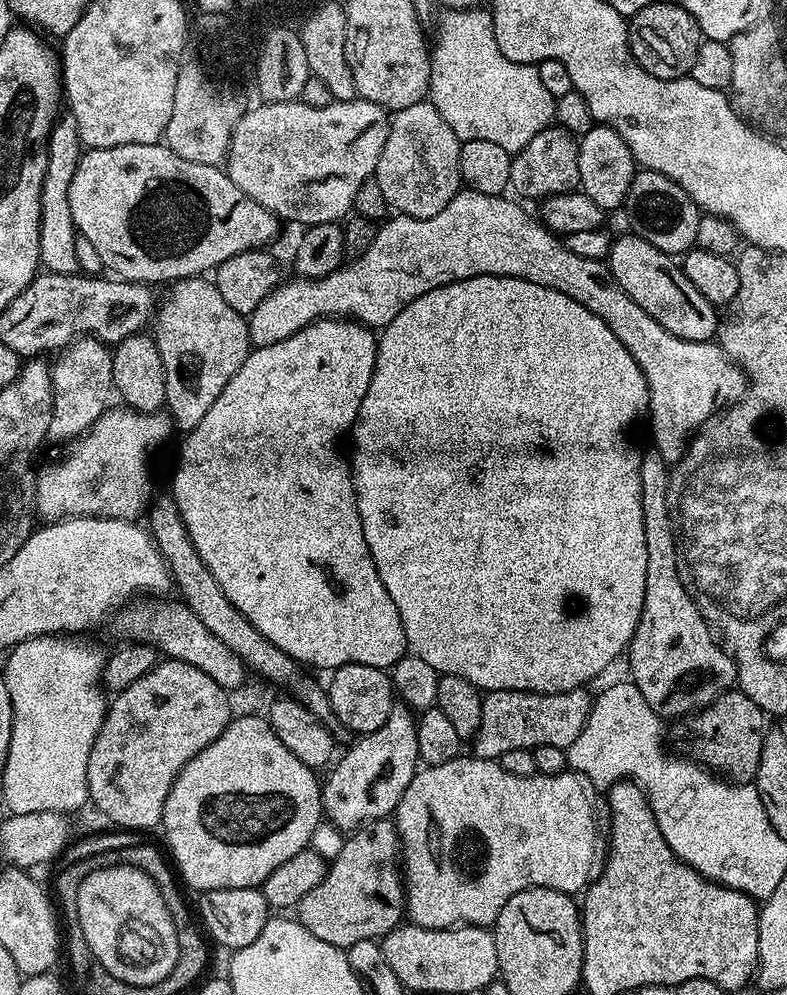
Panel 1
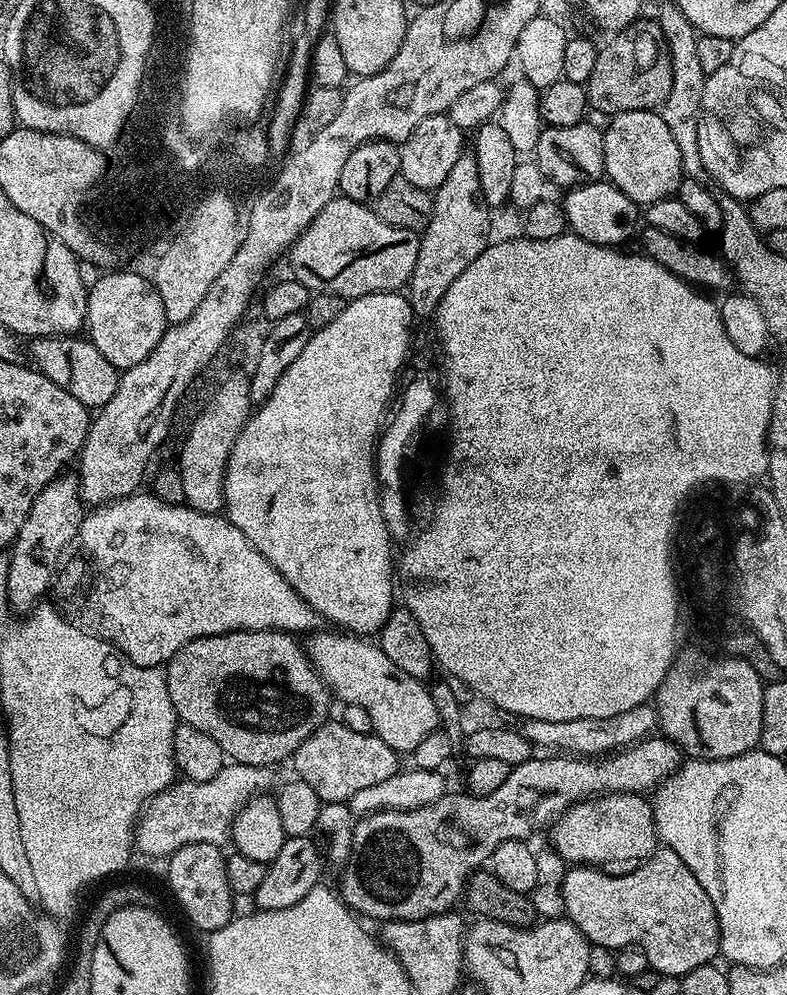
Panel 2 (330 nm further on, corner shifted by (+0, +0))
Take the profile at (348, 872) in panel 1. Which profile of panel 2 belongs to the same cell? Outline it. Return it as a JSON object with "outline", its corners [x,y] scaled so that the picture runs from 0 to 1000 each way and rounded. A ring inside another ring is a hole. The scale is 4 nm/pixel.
{"outline":[[[828,738],[822,742],[809,745],[807,748],[779,755],[776,758],[769,759],[766,762],[728,762],[722,758],[691,758],[691,761],[677,762],[663,766],[652,771],[648,782],[643,782],[643,786],[638,786],[638,791],[628,794],[628,798],[618,798],[616,800],[602,800],[593,795],[586,796],[571,795],[562,802],[557,802],[557,806],[546,806],[541,810],[531,810],[526,814],[485,814],[484,816],[473,816],[468,820],[459,820],[451,825],[447,833],[447,856],[440,868],[436,869],[437,877],[432,880],[432,892],[429,891],[429,899],[449,917],[459,922],[469,921],[476,927],[492,927],[496,925],[535,925],[543,921],[554,921],[559,917],[568,917],[581,912],[582,906],[590,899],[590,891],[595,889],[595,883],[600,881],[600,877],[606,875],[619,865],[620,861],[638,846],[644,844],[671,844],[676,842],[685,832],[695,833],[698,829],[705,826],[714,817],[729,810],[736,804],[751,804],[753,800],[771,800],[775,796],[811,796],[814,798],[827,797],[837,792],[839,787],[848,780],[859,777],[859,773],[867,767],[867,757],[863,750],[856,745],[845,742],[839,738]]]}

